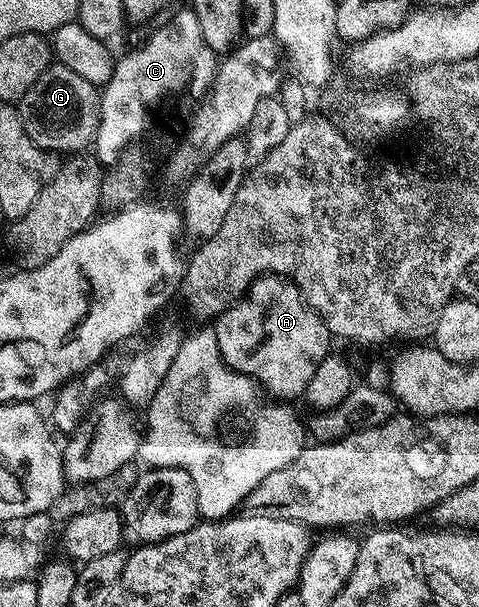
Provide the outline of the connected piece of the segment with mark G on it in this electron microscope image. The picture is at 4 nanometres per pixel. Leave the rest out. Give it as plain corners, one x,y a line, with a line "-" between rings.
52,63
41,79
25,91
17,108
29,139
33,139
37,147
50,149
56,155
75,155
86,150
83,148
90,146
97,135
100,96
100,90
93,83
69,71
69,67

